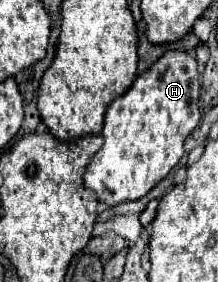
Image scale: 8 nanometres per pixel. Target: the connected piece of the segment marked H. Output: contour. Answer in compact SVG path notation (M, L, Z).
M166 51L108 107L102 129L104 145L86 167L84 187L94 191L96 199L108 207L142 199L184 155L182 143L200 121L198 95L196 59L186 51Z

